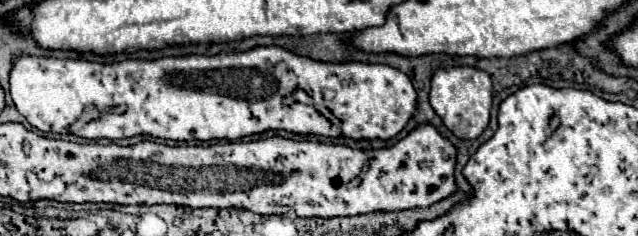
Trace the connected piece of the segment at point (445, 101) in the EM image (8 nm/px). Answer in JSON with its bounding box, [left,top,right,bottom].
[430,66,492,140]

